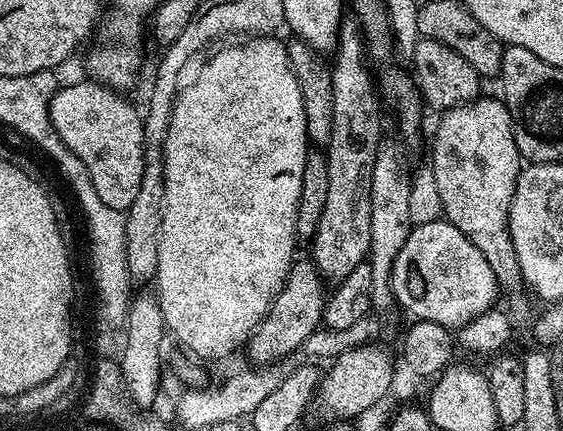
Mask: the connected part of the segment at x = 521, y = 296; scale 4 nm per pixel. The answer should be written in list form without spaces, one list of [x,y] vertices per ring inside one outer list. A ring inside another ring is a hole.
[[[476,98],[469,104],[448,108],[438,117],[429,167],[437,184],[437,194],[441,196],[443,216],[457,226],[457,230],[461,230],[461,234],[465,234],[469,242],[481,250],[485,262],[489,262],[502,295],[507,295],[505,308],[512,321],[530,321],[528,293],[507,229],[507,215],[521,171],[521,157],[507,105],[499,98],[483,99]]]

